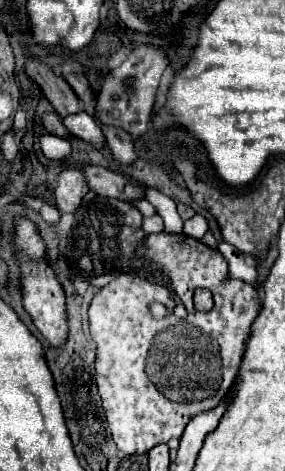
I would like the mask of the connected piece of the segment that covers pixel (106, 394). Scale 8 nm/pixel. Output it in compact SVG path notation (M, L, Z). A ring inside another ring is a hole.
M150 234L138 246L136 254L142 256L142 260L148 262L152 268L160 270L164 284L150 282L136 274L120 274L92 298L88 308L90 336L96 342L98 396L102 400L104 416L112 430L112 438L118 450L126 454L146 454L156 444L168 442L170 438L180 438L190 418L216 408L226 398L244 356L250 324L262 310L260 294L250 284L228 278L228 264L224 256L218 250L186 234ZM196 288L210 290L216 308L212 308L210 312L196 312L192 302ZM176 298L184 304L188 312L186 318L176 318L172 314ZM150 302L162 302L170 310L170 316L162 320L152 318L148 312Z

